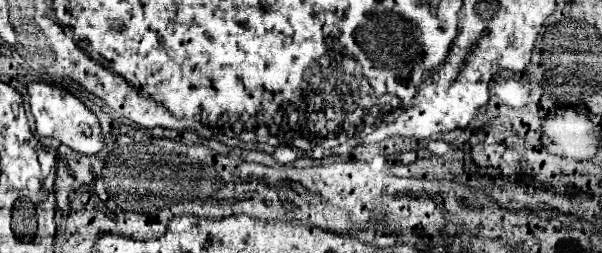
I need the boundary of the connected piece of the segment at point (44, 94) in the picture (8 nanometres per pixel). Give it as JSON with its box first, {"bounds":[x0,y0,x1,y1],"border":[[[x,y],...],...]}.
{"bounds":[26,82,102,156],"border":[[[30,82],[26,88],[28,88],[30,112],[36,120],[36,134],[38,136],[56,138],[62,144],[70,146],[72,150],[78,150],[88,156],[102,148],[100,122],[78,98],[74,98],[70,92],[66,92],[58,86],[50,86],[50,84],[42,84],[42,82]]]}

